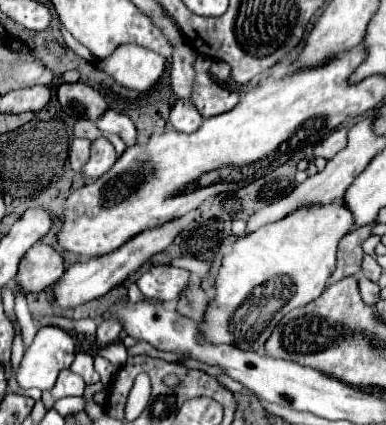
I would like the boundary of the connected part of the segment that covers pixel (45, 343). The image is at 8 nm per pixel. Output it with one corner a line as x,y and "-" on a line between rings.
42,327
24,353
16,375
18,385
22,389
50,389
58,373
72,365
74,353
76,341
68,331
60,327

